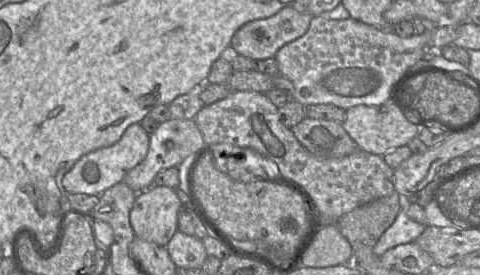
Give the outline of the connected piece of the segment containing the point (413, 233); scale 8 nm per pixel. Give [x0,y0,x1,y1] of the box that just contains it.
[374,198,425,256]

